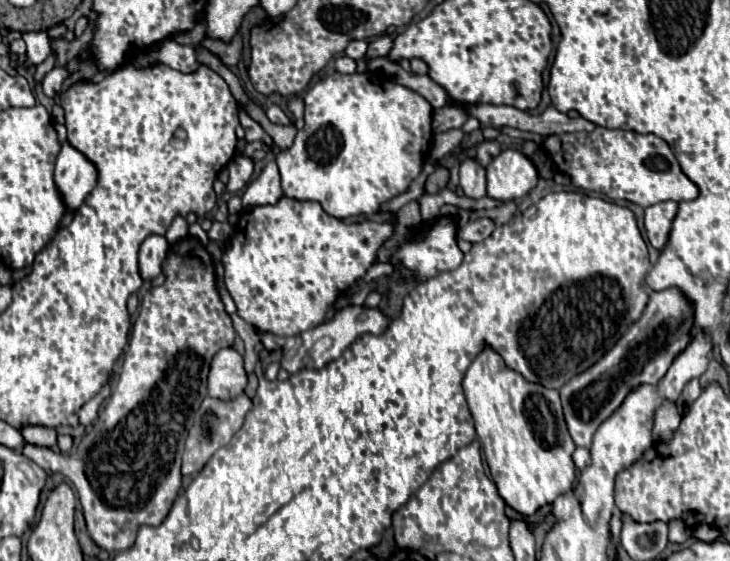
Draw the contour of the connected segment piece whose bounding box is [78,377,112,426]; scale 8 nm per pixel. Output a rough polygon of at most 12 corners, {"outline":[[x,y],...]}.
{"outline":[[110,380],[78,412],[80,424],[87,426],[98,416],[110,395]]}

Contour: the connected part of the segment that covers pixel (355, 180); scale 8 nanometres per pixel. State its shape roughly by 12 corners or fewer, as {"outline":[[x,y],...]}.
{"outline":[[374,74],[304,96],[284,196],[372,214],[420,176],[432,106]]}

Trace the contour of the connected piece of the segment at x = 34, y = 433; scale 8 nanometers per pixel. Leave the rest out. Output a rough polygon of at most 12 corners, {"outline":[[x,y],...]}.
{"outline":[[22,426],[28,444],[56,444],[56,430],[46,426]]}

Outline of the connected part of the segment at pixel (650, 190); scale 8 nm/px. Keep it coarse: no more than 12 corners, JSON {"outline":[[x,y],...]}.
{"outline":[[594,128],[542,142],[580,190],[694,200],[668,144]]}

